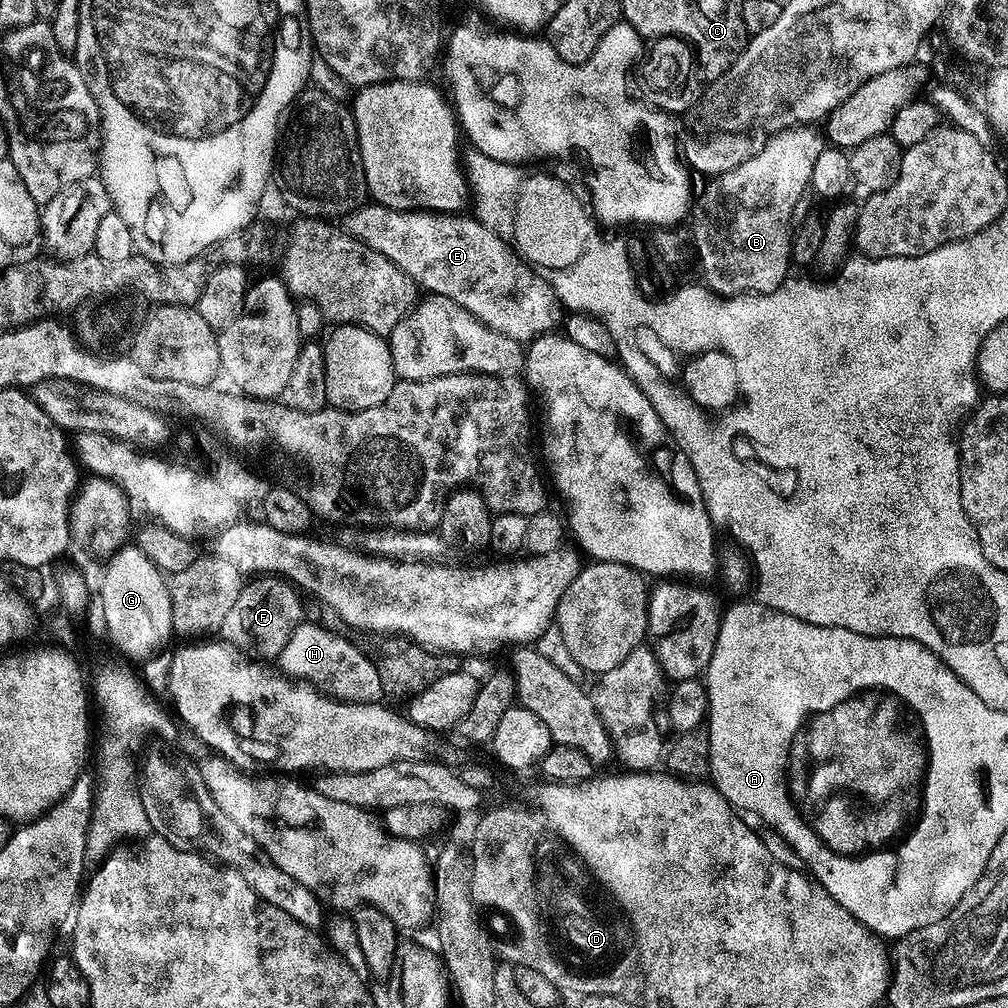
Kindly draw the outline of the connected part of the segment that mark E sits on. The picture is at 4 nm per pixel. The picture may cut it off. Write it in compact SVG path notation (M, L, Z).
M368 202L363 208L343 217L342 228L358 242L370 246L370 250L390 258L390 262L401 268L417 286L423 291L425 288L425 293L450 298L450 302L462 306L467 312L474 314L474 318L510 338L531 342L538 336L555 333L559 329L556 327L559 324L561 327L566 316L556 291L545 282L537 269L522 262L520 253L499 231L488 227L479 219L470 220L463 216L437 214L431 210L387 208L384 204Z

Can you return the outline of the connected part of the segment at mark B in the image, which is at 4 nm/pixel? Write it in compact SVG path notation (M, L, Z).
M801 126L779 132L754 158L713 179L701 196L699 193L690 220L690 244L695 259L700 259L703 283L717 296L765 296L789 279L794 206L805 199L814 161L826 146L825 137L816 130Z

